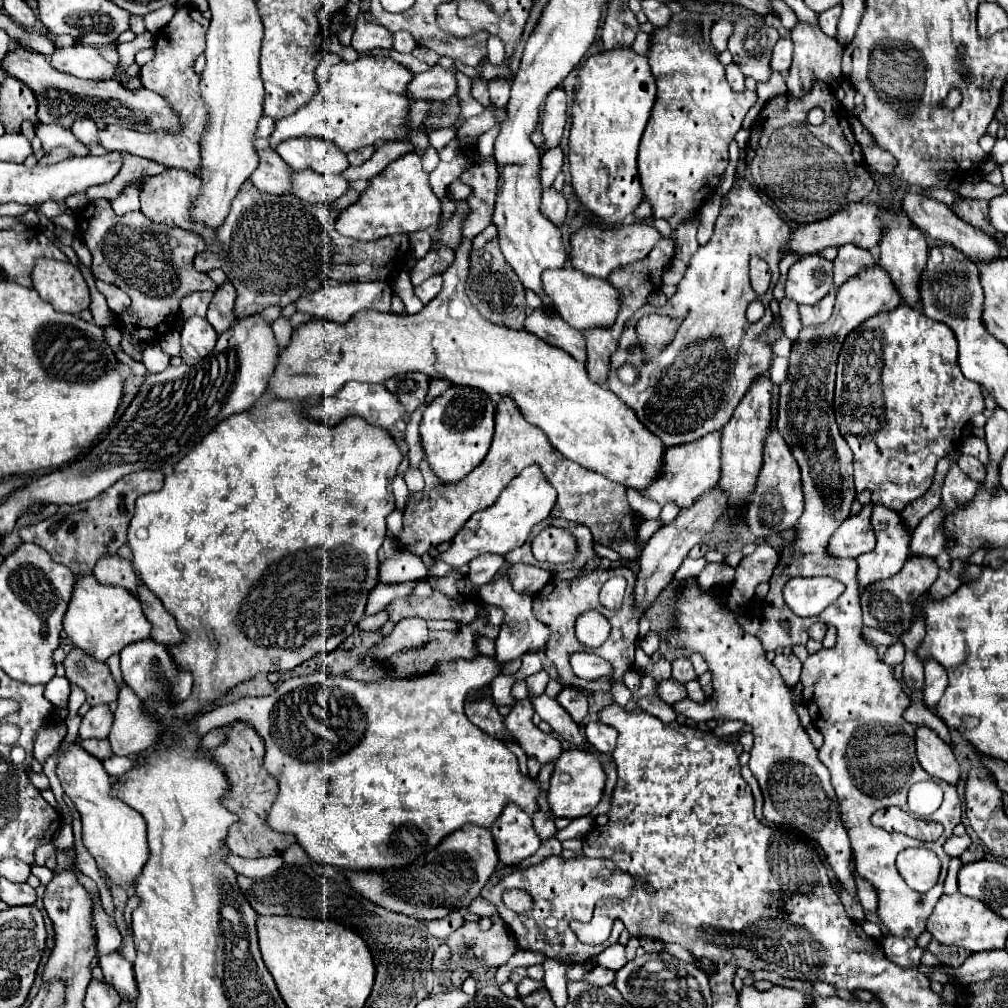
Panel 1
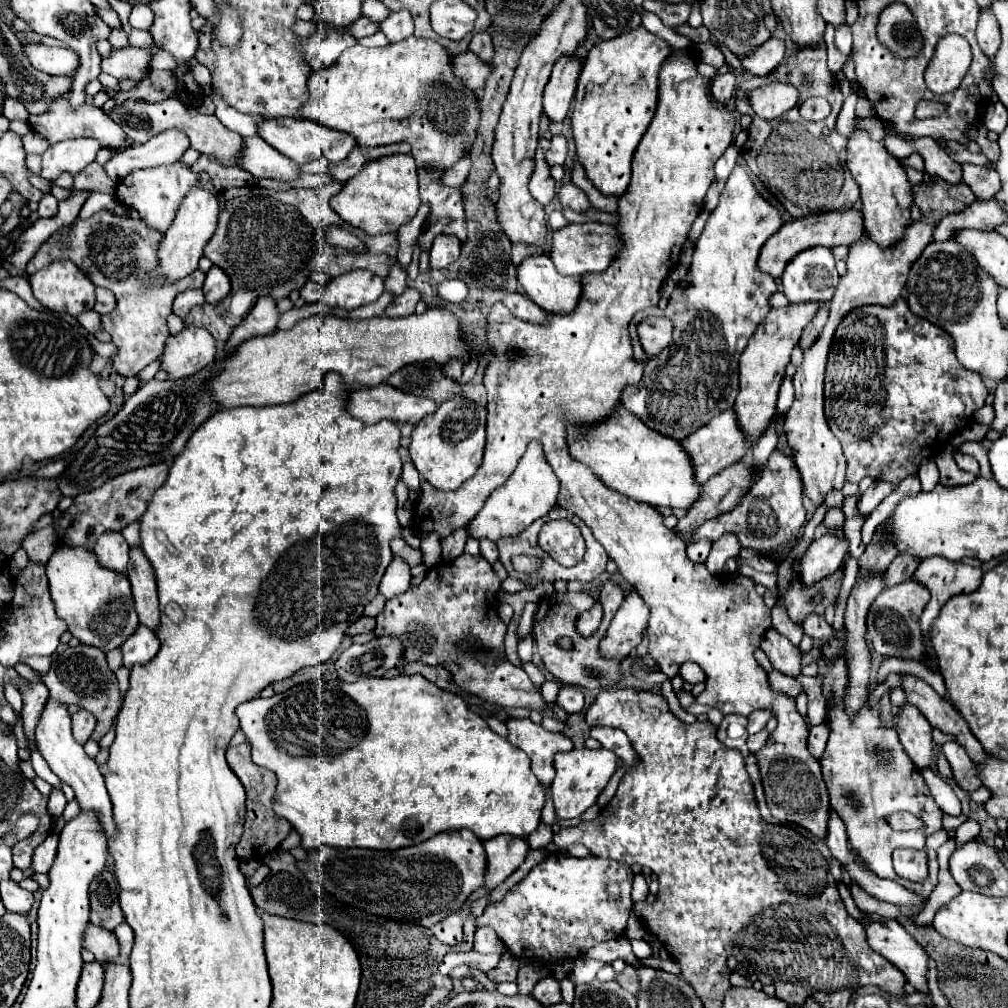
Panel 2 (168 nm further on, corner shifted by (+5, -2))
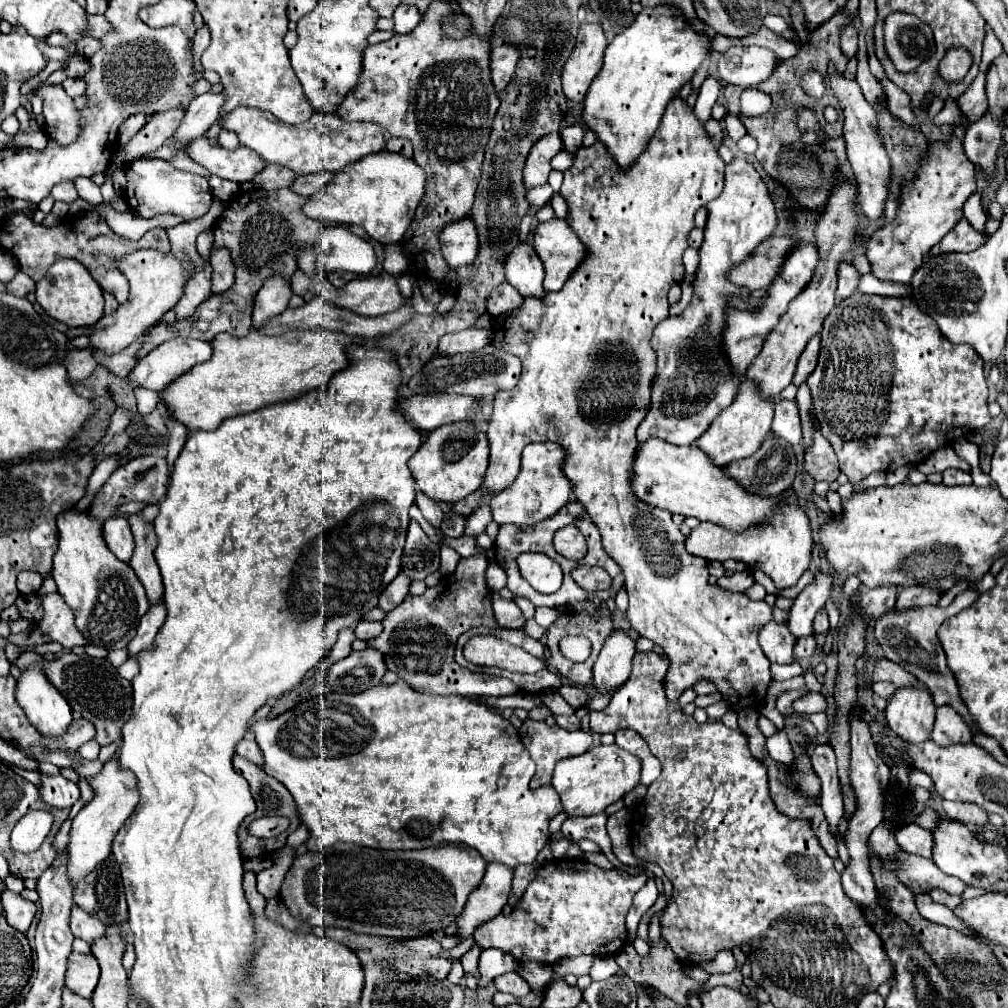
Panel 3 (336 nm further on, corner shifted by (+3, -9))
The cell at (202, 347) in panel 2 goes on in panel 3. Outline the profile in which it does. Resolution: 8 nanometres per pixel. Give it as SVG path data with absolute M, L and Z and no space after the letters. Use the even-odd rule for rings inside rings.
M173 338L151 350L139 360L131 370L131 380L137 386L163 392L181 374L189 372L193 366L211 360L213 348L203 340L181 340Z

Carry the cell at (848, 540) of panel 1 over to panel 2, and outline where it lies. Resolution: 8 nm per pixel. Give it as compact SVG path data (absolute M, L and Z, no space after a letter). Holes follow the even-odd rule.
M831 535L813 539L813 543L809 545L809 549L805 551L805 555L801 559L799 581L803 583L803 587L807 589L807 587L815 585L819 579L833 575L841 567L847 547L849 547L847 541L835 539Z

